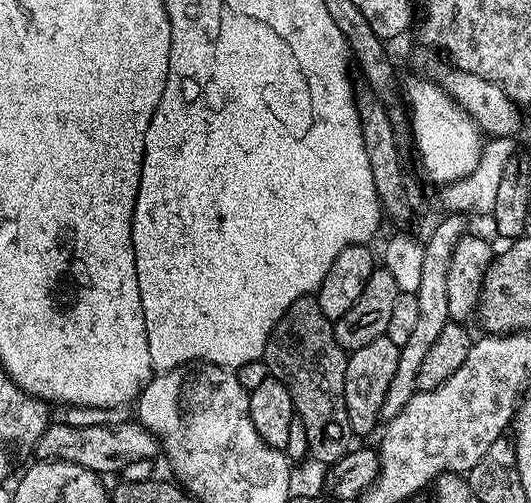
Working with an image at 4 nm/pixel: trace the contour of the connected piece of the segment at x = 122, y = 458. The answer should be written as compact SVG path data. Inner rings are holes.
M128 419L119 425L71 426L66 423L52 423L47 426L41 439L35 444L34 452L43 459L68 461L85 467L100 475L118 474L137 460L152 460L160 456L161 442L138 420Z

